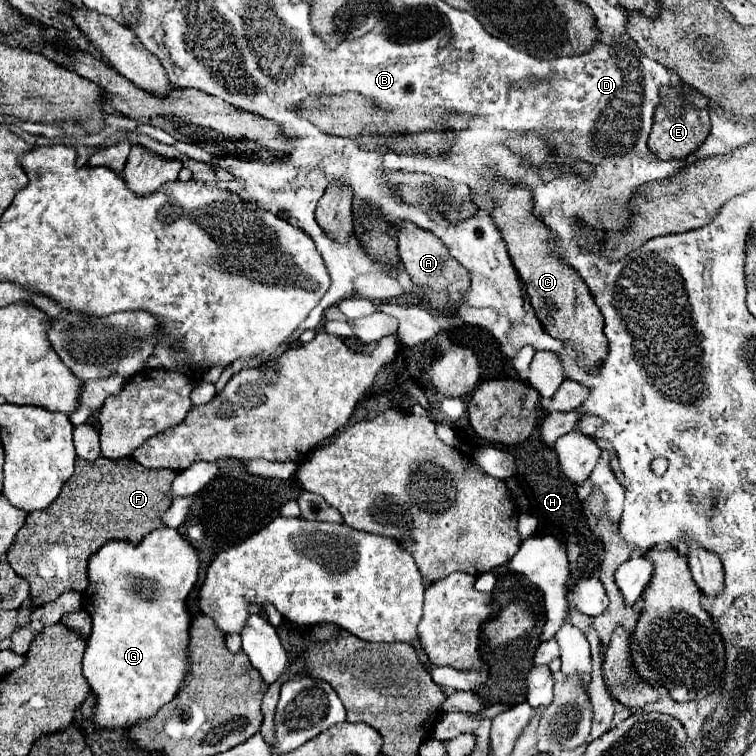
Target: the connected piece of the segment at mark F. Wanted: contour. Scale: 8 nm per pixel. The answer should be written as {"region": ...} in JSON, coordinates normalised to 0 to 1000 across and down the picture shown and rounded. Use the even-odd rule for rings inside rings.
{"region":[[[130,604],[130,610],[108,610],[101,607],[101,623],[82,644],[79,655],[69,668],[63,668],[56,676],[45,676],[34,684],[32,697],[24,702],[24,713],[11,731],[13,750],[34,763],[40,771],[40,790],[45,795],[66,798],[77,787],[82,787],[87,779],[111,782],[116,774],[116,755],[114,745],[122,731],[127,731],[135,721],[140,721],[148,713],[167,713],[175,718],[185,718],[190,708],[196,708],[204,700],[217,697],[212,684],[222,673],[222,657],[225,657],[225,642],[230,636],[233,626],[225,620],[193,620],[190,615],[183,615],[175,604],[167,607],[140,607]]]}

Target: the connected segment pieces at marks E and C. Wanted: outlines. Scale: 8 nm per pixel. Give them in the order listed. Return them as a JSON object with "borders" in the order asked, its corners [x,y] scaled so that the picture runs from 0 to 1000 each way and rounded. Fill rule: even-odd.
{"borders":[[[[884,115],[876,118],[876,134],[868,144],[865,152],[865,168],[857,184],[857,194],[860,200],[865,200],[865,205],[870,205],[870,210],[876,213],[886,213],[886,210],[907,210],[910,205],[915,205],[939,179],[939,157],[937,157],[937,147],[934,144],[923,144],[915,139],[913,128],[902,120],[902,115]]],[[[664,247],[653,250],[656,279],[653,290],[667,306],[675,343],[696,374],[696,388],[704,398],[709,419],[717,425],[725,443],[754,456],[765,467],[765,483],[772,488],[788,488],[804,467],[804,451],[799,443],[799,425],[794,409],[786,403],[786,396],[772,377],[772,372],[741,343],[728,337],[725,319],[728,308],[720,298],[704,284],[704,261],[696,247]]]]}

